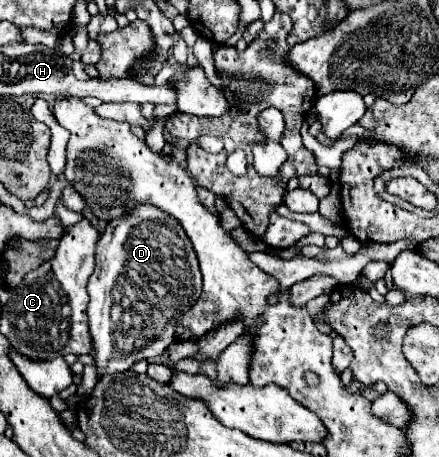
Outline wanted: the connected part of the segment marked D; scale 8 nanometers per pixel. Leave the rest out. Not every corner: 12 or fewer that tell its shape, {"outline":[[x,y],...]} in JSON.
{"outline":[[140,204],[88,282],[98,378],[164,354],[202,294],[190,238]]}

